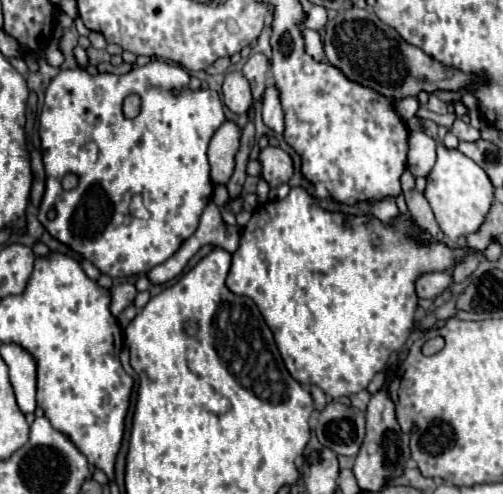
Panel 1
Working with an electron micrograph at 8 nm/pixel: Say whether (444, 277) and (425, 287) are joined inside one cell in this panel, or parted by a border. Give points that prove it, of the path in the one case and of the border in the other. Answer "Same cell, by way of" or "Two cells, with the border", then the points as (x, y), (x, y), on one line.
Same cell, by way of (434, 282)

